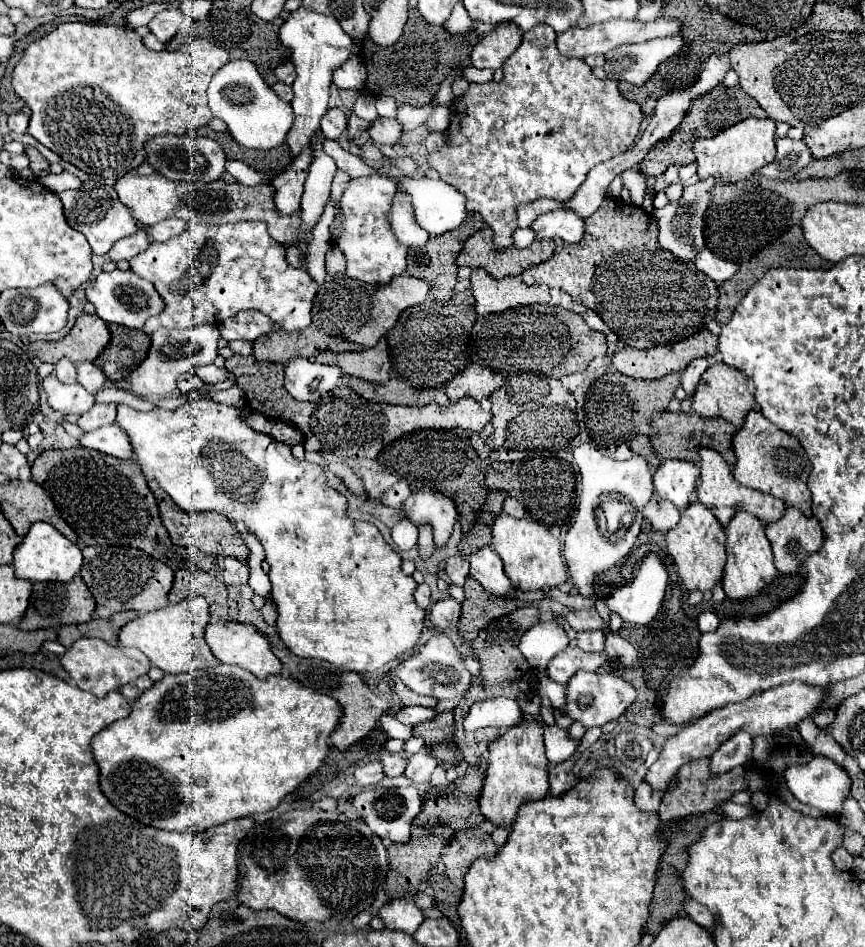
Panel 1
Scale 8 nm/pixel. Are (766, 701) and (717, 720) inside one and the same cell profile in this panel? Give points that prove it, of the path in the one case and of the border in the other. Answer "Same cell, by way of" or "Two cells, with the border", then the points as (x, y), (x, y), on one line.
Same cell, by way of (718, 717)

